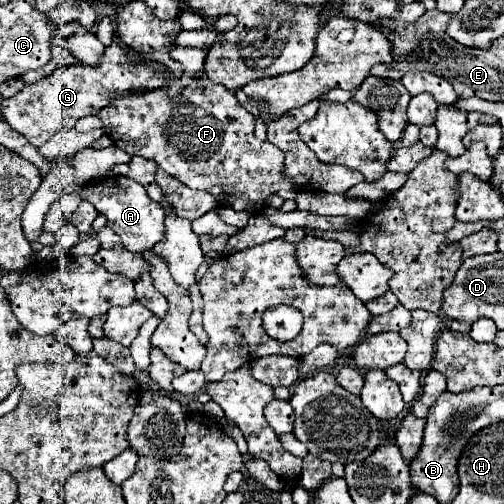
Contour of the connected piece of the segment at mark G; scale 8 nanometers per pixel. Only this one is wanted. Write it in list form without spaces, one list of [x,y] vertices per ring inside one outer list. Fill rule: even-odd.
[[[111,43],[105,51],[97,67],[89,67],[83,61],[75,61],[71,65],[59,67],[49,73],[45,79],[37,83],[25,85],[15,97],[3,99],[1,115],[5,121],[21,135],[25,135],[35,147],[41,147],[55,133],[63,129],[73,129],[81,117],[95,115],[103,107],[107,107],[113,99],[125,93],[145,93],[153,89],[165,87],[167,79],[153,69],[153,63],[137,63],[127,61],[125,47]]]

